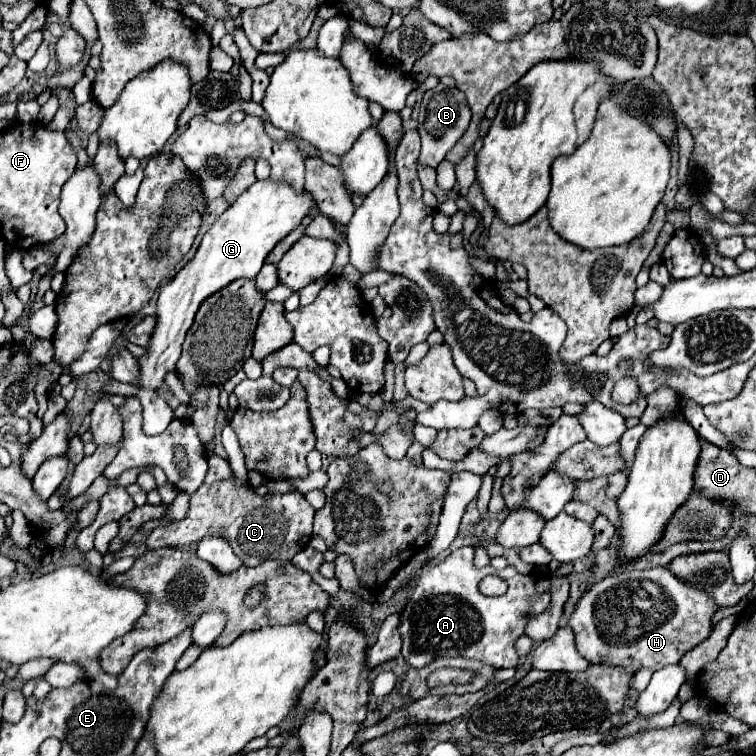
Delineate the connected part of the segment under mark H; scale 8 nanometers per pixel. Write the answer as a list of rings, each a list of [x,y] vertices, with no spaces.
[[[654,567],[648,571],[624,569],[620,573],[610,573],[604,581],[596,583],[588,593],[582,595],[568,619],[568,627],[574,631],[576,651],[590,663],[624,667],[628,673],[636,673],[644,667],[658,671],[660,667],[678,663],[684,653],[710,637],[712,617],[716,611],[718,605],[700,585],[676,579],[676,575],[668,567]]]

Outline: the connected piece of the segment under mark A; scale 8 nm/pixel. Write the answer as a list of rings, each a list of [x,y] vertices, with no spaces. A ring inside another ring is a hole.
[[[472,547],[454,549],[444,561],[432,565],[416,579],[412,597],[400,613],[402,657],[412,667],[426,667],[436,657],[478,659],[498,669],[518,665],[514,641],[524,633],[524,625],[530,617],[546,611],[550,603],[550,583],[548,579],[520,575],[512,571],[512,567],[506,567],[502,569],[502,579],[508,581],[508,591],[502,597],[486,597],[478,591],[478,583],[484,575],[496,573],[490,565],[476,569],[472,565],[472,557]]]

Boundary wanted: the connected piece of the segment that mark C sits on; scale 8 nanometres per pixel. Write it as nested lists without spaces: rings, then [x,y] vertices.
[[[238,477],[228,481],[216,481],[212,485],[202,485],[192,493],[190,509],[184,519],[172,521],[162,529],[154,529],[146,539],[148,549],[160,547],[194,547],[210,533],[222,533],[232,543],[234,553],[242,559],[246,567],[256,567],[268,559],[292,559],[302,551],[312,539],[312,519],[314,509],[296,491],[284,495],[256,495],[254,489],[240,481]]]

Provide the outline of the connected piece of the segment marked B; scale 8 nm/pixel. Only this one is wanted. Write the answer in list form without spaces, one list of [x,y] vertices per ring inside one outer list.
[[[438,83],[434,89],[424,93],[424,99],[420,103],[420,119],[418,119],[418,131],[422,135],[422,153],[420,153],[420,165],[426,167],[438,167],[446,153],[454,147],[454,143],[464,135],[470,123],[470,107],[466,103],[466,95],[456,87],[446,87]]]

